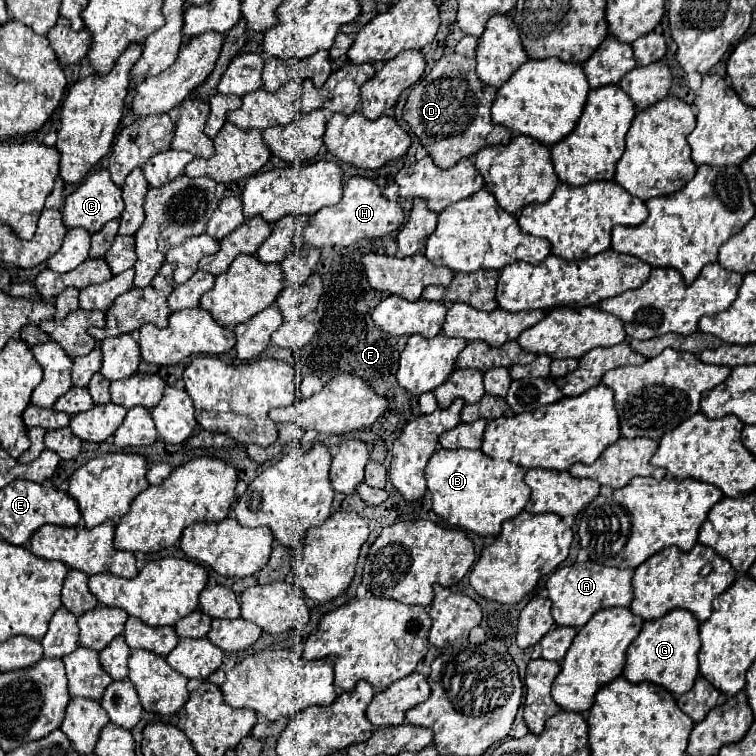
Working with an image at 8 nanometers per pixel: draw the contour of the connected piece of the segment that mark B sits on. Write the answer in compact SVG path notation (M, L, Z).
M439 449L425 467L427 489L433 495L433 511L449 525L473 531L479 537L497 537L503 521L517 517L525 509L529 501L529 489L523 477L525 469L521 465L495 461L483 455L479 449Z

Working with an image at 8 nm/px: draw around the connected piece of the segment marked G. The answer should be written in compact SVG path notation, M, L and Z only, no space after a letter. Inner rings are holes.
M673 609L661 619L643 623L639 637L627 649L627 663L623 675L627 677L627 681L633 683L649 681L661 685L673 695L687 693L699 675L699 647L699 621L695 621L695 617L685 609Z

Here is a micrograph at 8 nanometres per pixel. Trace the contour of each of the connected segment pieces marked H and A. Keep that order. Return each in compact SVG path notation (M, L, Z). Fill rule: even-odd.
M351 177L343 185L343 197L337 205L323 207L313 215L309 225L303 229L303 241L311 249L323 247L347 247L359 239L375 239L385 237L397 229L401 229L405 213L399 203L391 203L381 195L381 189L375 181L367 177Z
M575 563L569 567L557 569L547 579L549 599L553 603L553 619L561 627L583 627L593 613L607 607L629 607L633 601L633 569L603 567L595 563Z

